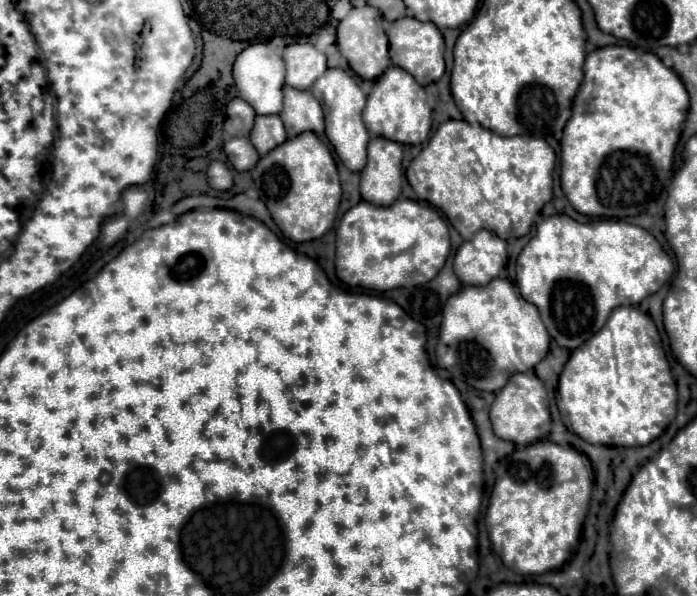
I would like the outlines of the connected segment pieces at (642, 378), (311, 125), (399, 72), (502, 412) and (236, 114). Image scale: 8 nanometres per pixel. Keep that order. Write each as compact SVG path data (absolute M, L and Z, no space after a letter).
M618 306L596 336L580 348L569 350L570 356L557 388L557 406L567 429L590 444L604 446L646 446L656 440L676 416L676 382L672 378L658 328L652 318L634 306Z
M284 86L284 110L280 112L288 138L298 136L300 132L324 132L324 114L320 102L312 96L310 90L296 90Z
M390 66L376 82L368 94L368 104L364 108L364 124L368 132L384 136L402 144L422 144L428 140L432 128L432 110L426 100L426 90L416 84L416 80L404 72L404 68Z
M514 374L508 380L508 384L496 394L496 400L490 408L490 420L494 434L514 444L532 444L536 440L548 438L550 434L548 394L540 378L536 374Z
M234 98L230 100L228 108L226 108L226 120L224 120L224 132L228 136L248 136L254 124L256 112L254 108L244 102L242 98Z

